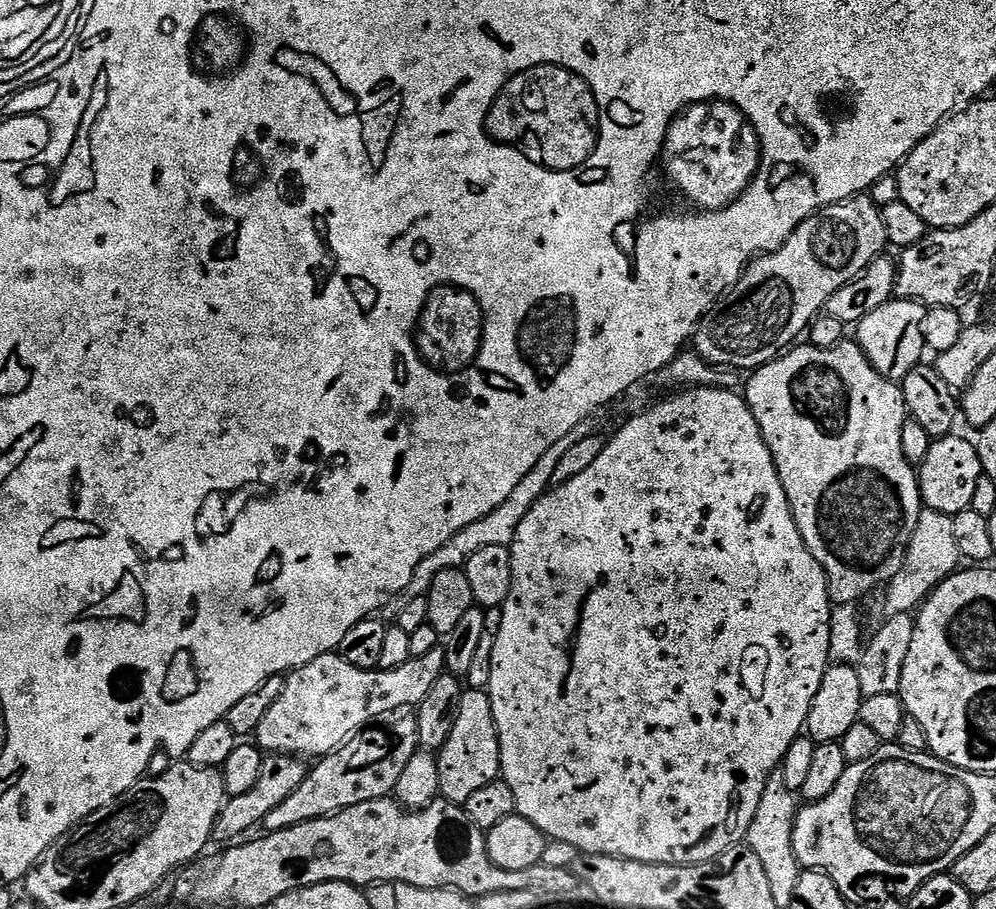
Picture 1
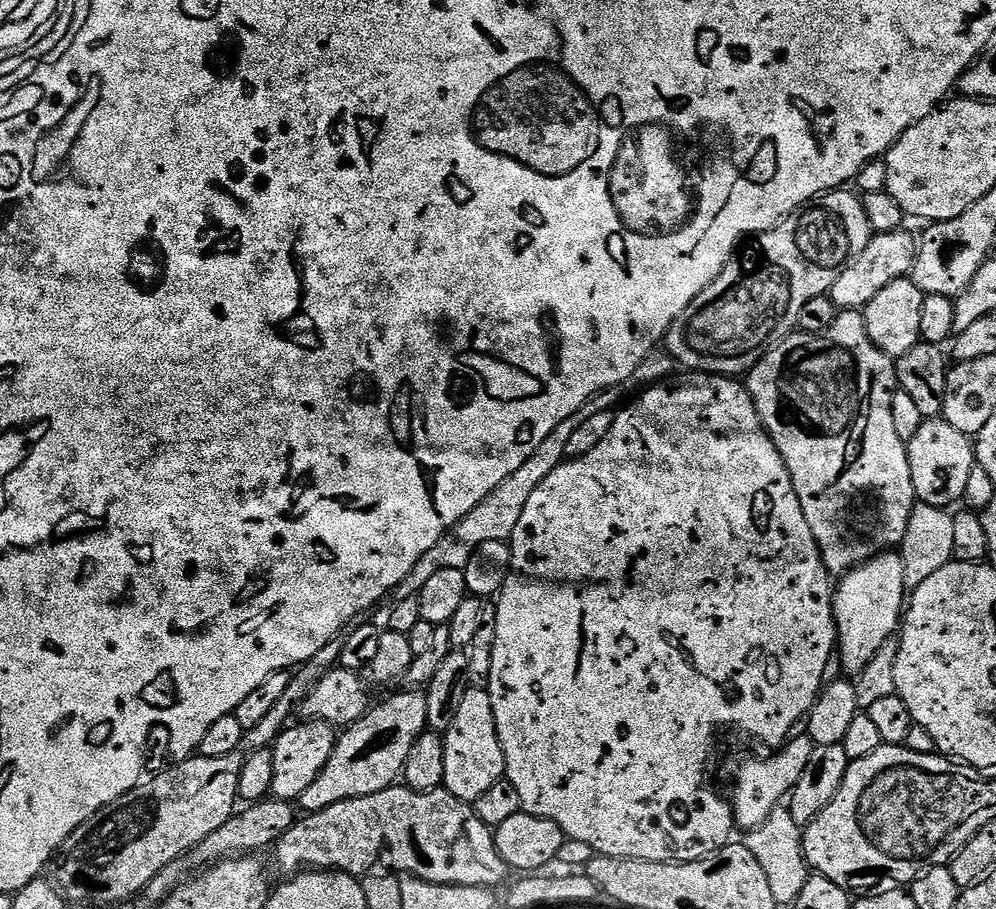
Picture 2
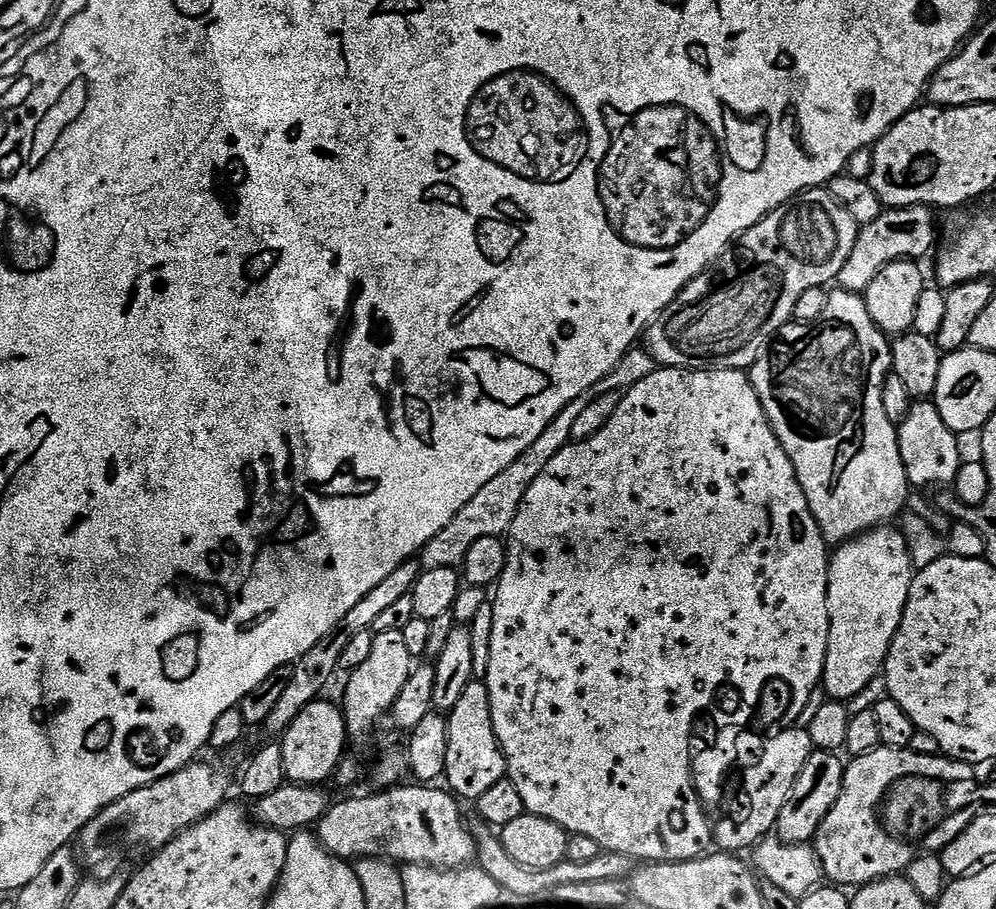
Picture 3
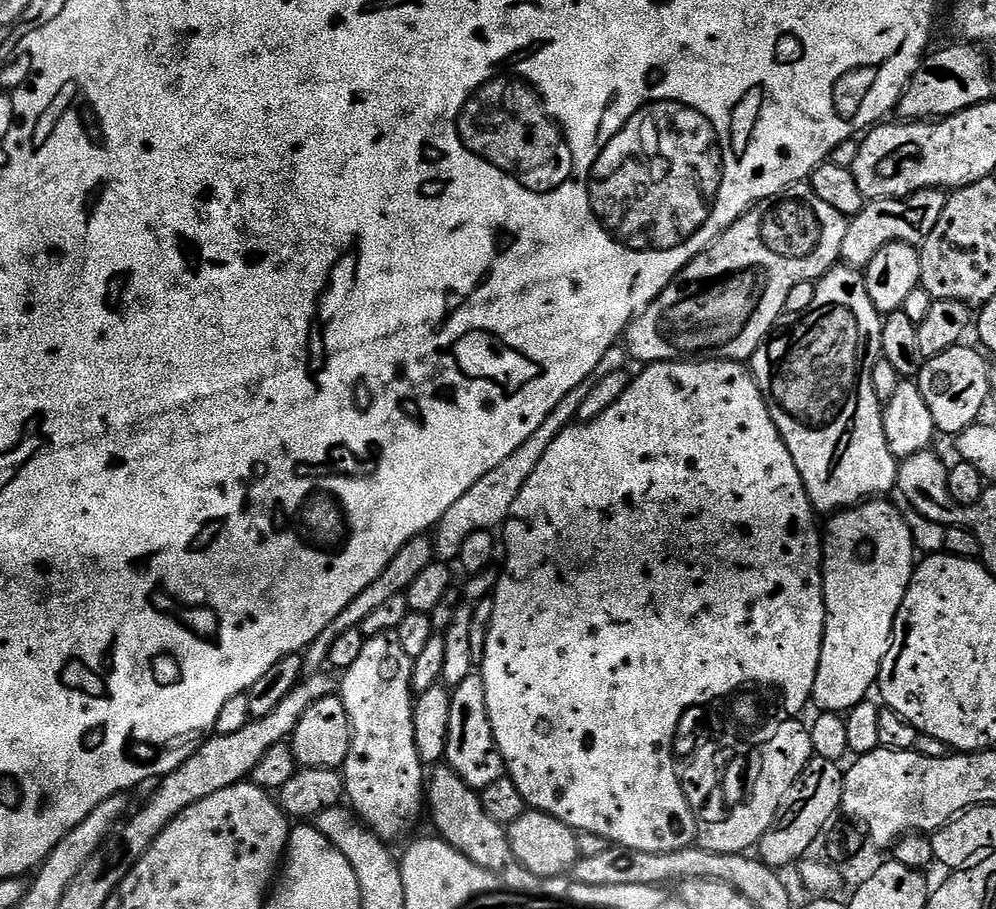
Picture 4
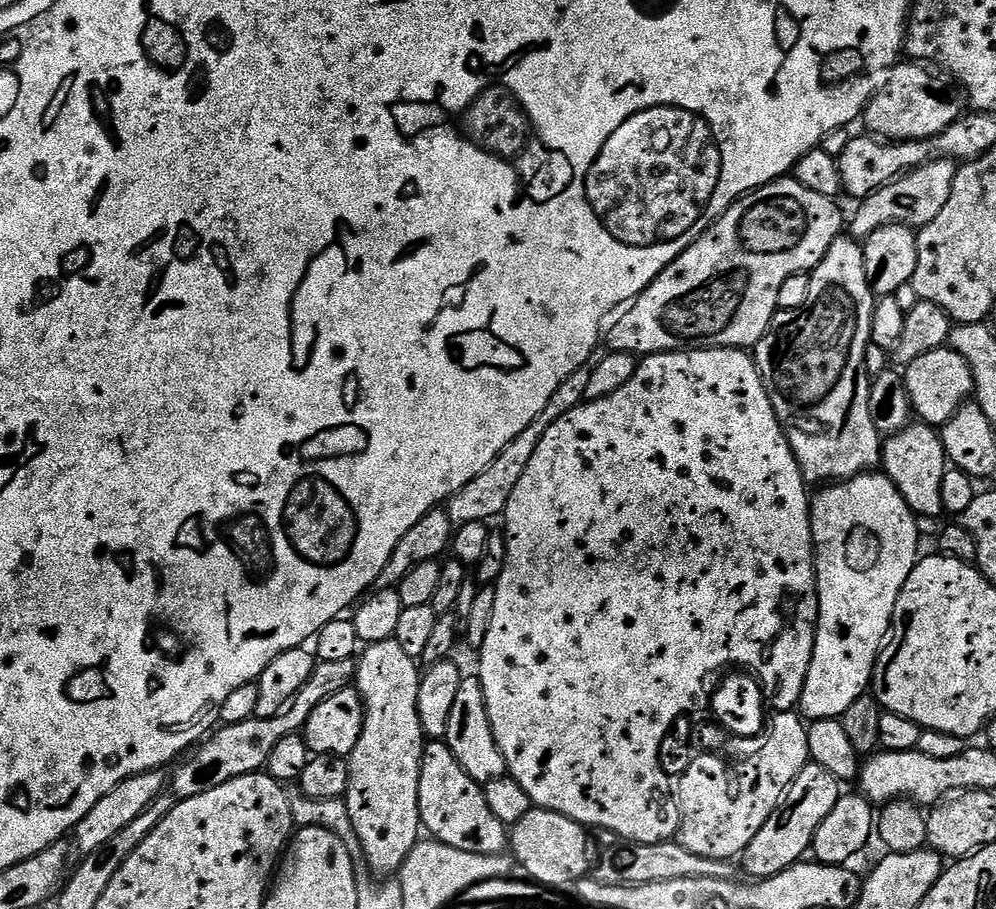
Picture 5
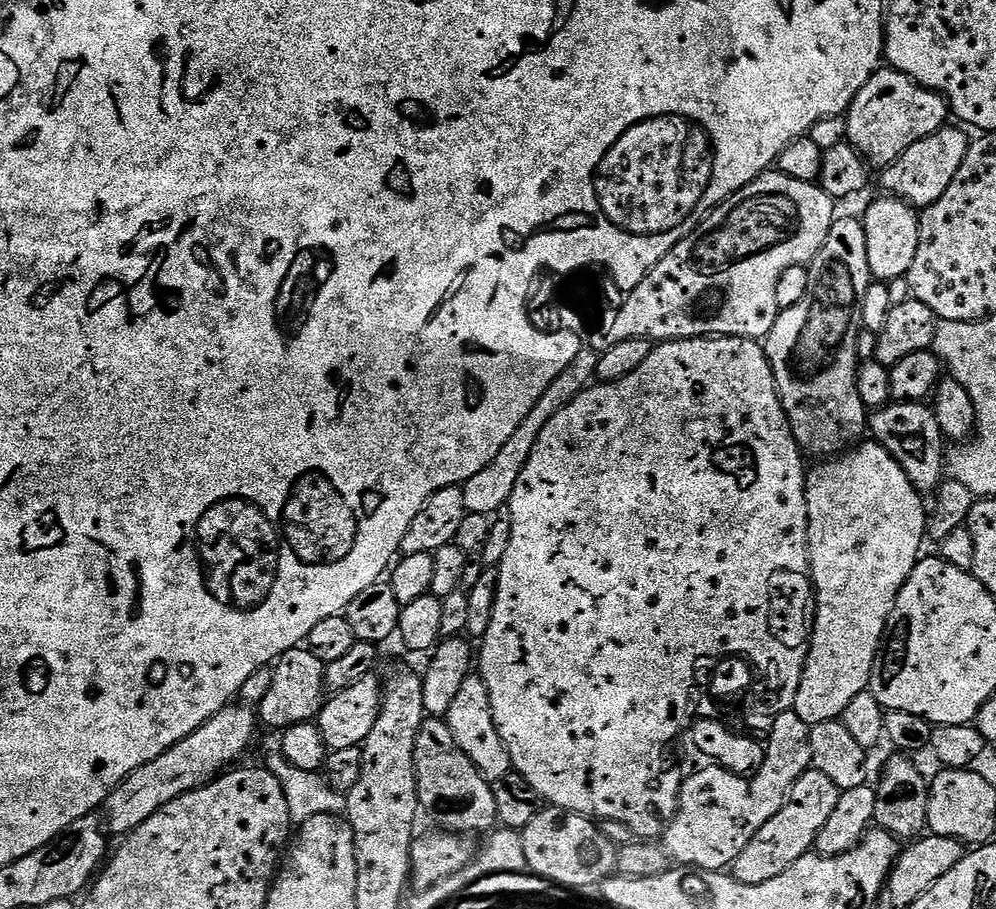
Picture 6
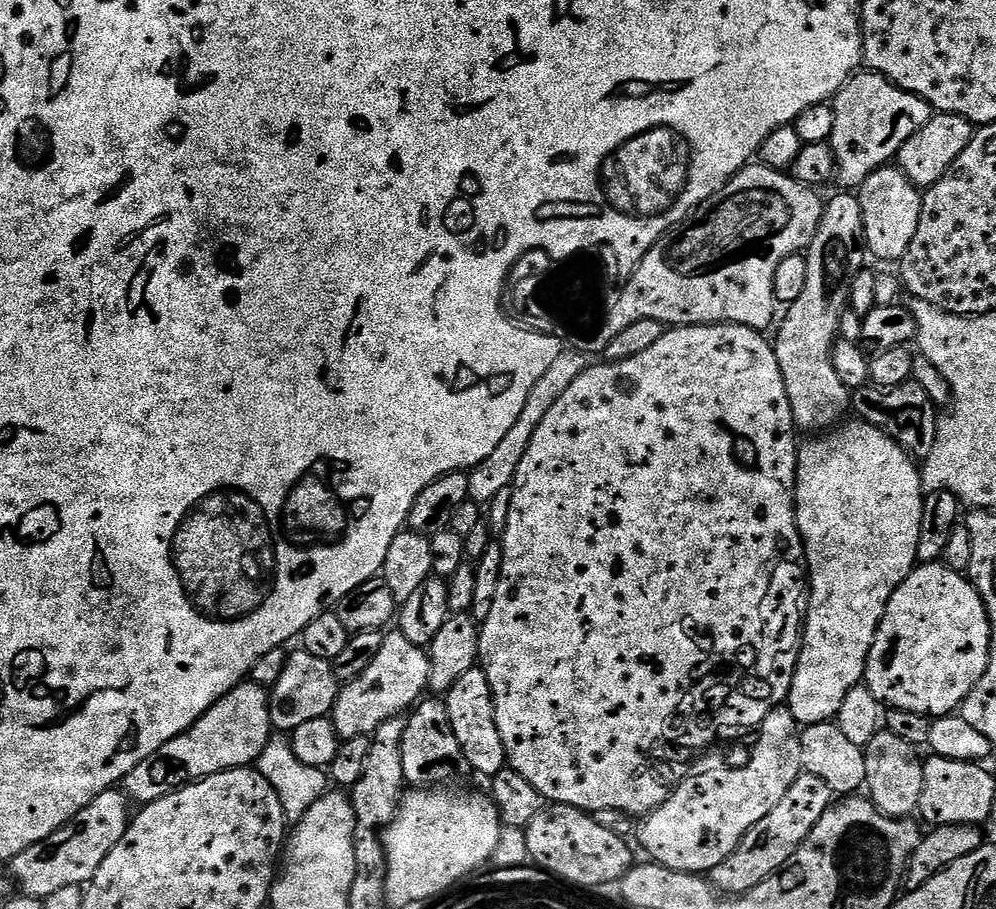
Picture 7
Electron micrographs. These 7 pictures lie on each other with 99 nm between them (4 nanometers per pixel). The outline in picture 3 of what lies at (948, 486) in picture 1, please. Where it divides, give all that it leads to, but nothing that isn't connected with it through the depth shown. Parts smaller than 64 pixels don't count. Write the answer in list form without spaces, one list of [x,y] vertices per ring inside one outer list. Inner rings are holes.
[[[916,402],[896,430],[898,446],[902,454],[902,466],[913,489],[928,488],[931,484],[955,485],[956,475],[962,463],[960,456],[961,437],[942,422],[935,403]]]

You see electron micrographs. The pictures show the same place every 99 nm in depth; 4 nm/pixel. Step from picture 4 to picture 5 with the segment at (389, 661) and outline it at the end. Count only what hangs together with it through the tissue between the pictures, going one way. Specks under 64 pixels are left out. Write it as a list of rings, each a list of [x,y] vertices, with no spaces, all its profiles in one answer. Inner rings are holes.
[[[394,638],[369,644],[363,652],[356,667],[354,687],[364,705],[364,729],[362,738],[358,738],[358,746],[354,746],[351,756],[347,757],[350,786],[346,803],[350,810],[350,822],[354,822],[354,830],[360,839],[363,859],[368,859],[367,867],[373,873],[381,872],[381,877],[388,878],[399,873],[402,862],[406,862],[410,850],[414,850],[422,836],[418,806],[420,759],[426,743],[422,722],[418,718],[418,686],[422,672],[416,669],[417,661],[406,654]]]

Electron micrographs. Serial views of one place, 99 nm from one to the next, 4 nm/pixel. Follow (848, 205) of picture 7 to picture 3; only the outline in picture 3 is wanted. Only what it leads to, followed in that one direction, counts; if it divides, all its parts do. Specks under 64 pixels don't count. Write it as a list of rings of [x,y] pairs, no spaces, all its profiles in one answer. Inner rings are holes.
[[[829,291],[826,310],[822,310],[819,320],[807,327],[789,322],[772,343],[752,364],[750,379],[778,442],[794,466],[825,541],[839,546],[864,532],[887,525],[892,519],[895,521],[905,511],[910,485],[902,466],[897,425],[892,424],[890,418],[886,418],[886,410],[882,410],[882,386],[892,370],[892,345],[874,318],[870,318],[863,295]]]

